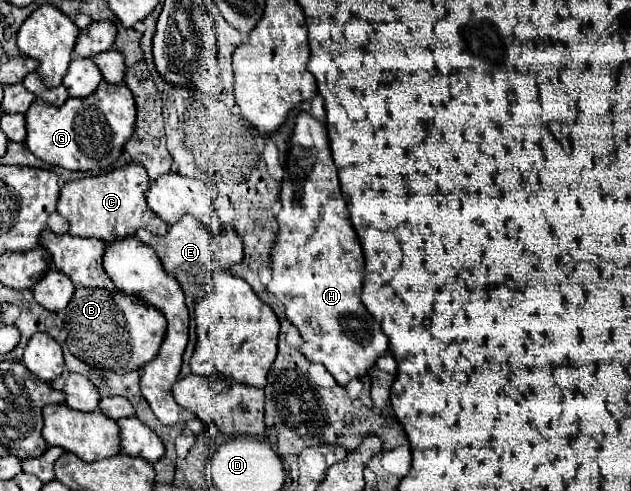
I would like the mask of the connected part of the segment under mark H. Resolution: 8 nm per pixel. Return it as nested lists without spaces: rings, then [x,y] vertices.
[[[301,113],[297,117],[297,125],[291,137],[291,151],[283,167],[285,167],[285,177],[281,183],[283,209],[277,215],[279,235],[275,239],[273,257],[271,257],[273,281],[267,285],[267,289],[285,305],[287,319],[299,329],[303,337],[303,347],[301,347],[303,355],[313,363],[325,365],[325,369],[335,377],[339,385],[347,385],[353,379],[361,379],[369,375],[369,369],[375,365],[375,361],[387,353],[389,339],[361,301],[361,289],[365,277],[363,249],[351,225],[349,213],[345,217],[347,205],[341,195],[337,167],[331,159],[325,125],[313,119],[309,113]]]

